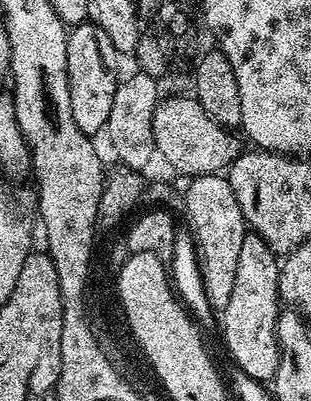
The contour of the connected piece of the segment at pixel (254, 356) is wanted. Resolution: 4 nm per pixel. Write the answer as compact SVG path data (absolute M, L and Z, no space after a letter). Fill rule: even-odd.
M246 232L239 251L239 265L235 268L231 300L227 300L219 314L221 334L233 357L232 365L262 384L272 383L279 368L277 321L283 309L279 292L280 271L279 258L273 249L256 232Z

